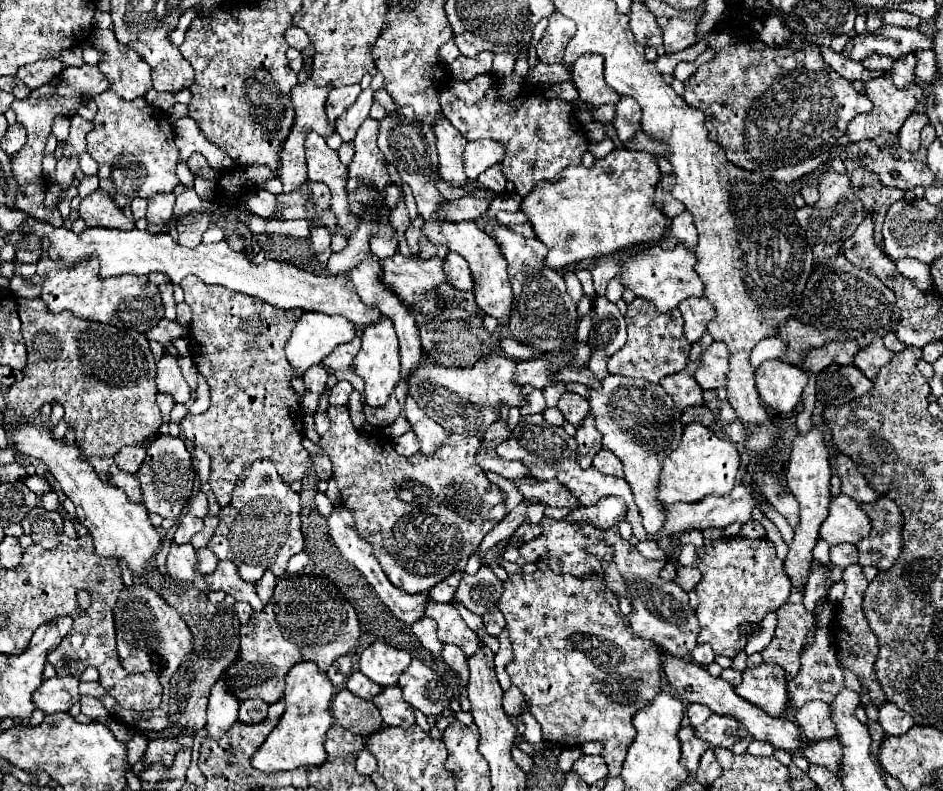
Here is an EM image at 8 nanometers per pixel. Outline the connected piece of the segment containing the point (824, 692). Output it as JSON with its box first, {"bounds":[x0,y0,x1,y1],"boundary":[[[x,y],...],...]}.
{"bounds":[788,599,846,709],"boundary":[[[818,599],[816,601],[816,609],[814,609],[814,615],[818,617],[818,627],[816,627],[816,635],[814,635],[814,641],[810,645],[806,645],[806,649],[802,651],[800,655],[800,671],[798,675],[788,683],[788,697],[790,701],[794,701],[794,705],[800,709],[802,705],[806,705],[808,701],[812,699],[820,699],[824,703],[832,703],[834,697],[846,687],[844,685],[844,675],[842,675],[842,669],[838,667],[836,663],[836,649],[834,649],[834,643],[832,643],[832,633],[830,633],[830,625],[834,621],[834,611],[830,611],[832,607],[832,601],[824,601]]]}

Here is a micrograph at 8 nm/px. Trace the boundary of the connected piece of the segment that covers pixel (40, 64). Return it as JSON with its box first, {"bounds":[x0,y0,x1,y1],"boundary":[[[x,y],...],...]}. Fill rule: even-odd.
{"bounds":[18,57,62,91],"boundary":[[[48,57],[48,59],[40,59],[36,63],[30,63],[18,69],[18,79],[32,91],[52,81],[60,71],[62,71],[62,61]]]}

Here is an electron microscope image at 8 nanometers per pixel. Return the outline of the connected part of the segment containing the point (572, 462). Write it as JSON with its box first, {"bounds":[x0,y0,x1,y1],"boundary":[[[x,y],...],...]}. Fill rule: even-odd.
{"bounds":[496,415,650,541],"boundary":[[[530,415],[528,419],[522,419],[516,425],[516,429],[512,431],[510,439],[506,439],[504,443],[500,443],[496,447],[496,453],[502,455],[502,459],[522,459],[522,463],[530,469],[530,473],[534,473],[534,477],[538,481],[550,481],[550,479],[562,481],[572,493],[576,493],[576,497],[580,499],[582,505],[596,505],[602,497],[608,497],[608,495],[624,499],[626,501],[626,521],[634,527],[634,535],[640,541],[650,539],[650,535],[642,527],[642,517],[638,513],[638,507],[634,505],[634,497],[632,497],[626,481],[604,475],[594,467],[588,467],[586,471],[580,469],[580,465],[576,461],[576,441],[564,429],[546,423],[544,415]]]}

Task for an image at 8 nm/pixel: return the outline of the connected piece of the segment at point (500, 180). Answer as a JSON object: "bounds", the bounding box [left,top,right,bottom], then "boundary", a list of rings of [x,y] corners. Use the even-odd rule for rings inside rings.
{"bounds":[478,165,506,193],"boundary":[[[494,165],[494,167],[486,169],[484,173],[480,173],[478,183],[480,183],[480,187],[484,187],[492,193],[504,193],[506,191],[506,177],[504,177],[500,165]]]}

